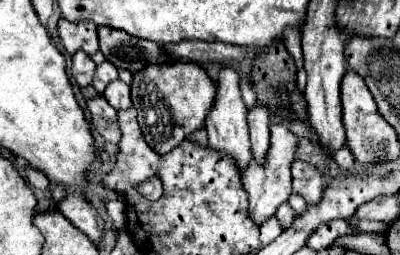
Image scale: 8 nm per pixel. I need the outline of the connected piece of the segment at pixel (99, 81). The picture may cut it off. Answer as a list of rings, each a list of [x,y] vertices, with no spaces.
[[[104,62],[104,64],[100,64],[100,66],[96,68],[96,76],[94,76],[94,90],[96,90],[98,94],[102,94],[102,92],[104,92],[104,88],[106,88],[110,82],[114,82],[114,80],[118,80],[118,70],[116,70],[116,66],[114,66],[114,64]]]

